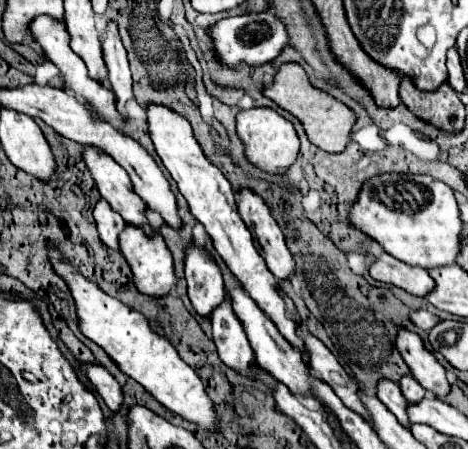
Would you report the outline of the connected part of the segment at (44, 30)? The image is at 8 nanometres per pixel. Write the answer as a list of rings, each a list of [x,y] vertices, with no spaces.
[[[37,16],[29,22],[29,34],[35,40],[35,44],[41,48],[41,54],[45,60],[53,62],[59,68],[59,74],[63,78],[63,86],[67,92],[71,92],[75,98],[83,100],[85,104],[89,104],[93,110],[97,110],[107,122],[125,122],[125,118],[121,118],[121,112],[117,110],[117,98],[113,98],[113,90],[109,90],[105,84],[97,82],[95,78],[89,78],[89,70],[85,66],[85,62],[81,60],[81,56],[77,56],[71,48],[69,48],[69,32],[65,22],[57,20],[57,18],[49,18],[49,16]]]

